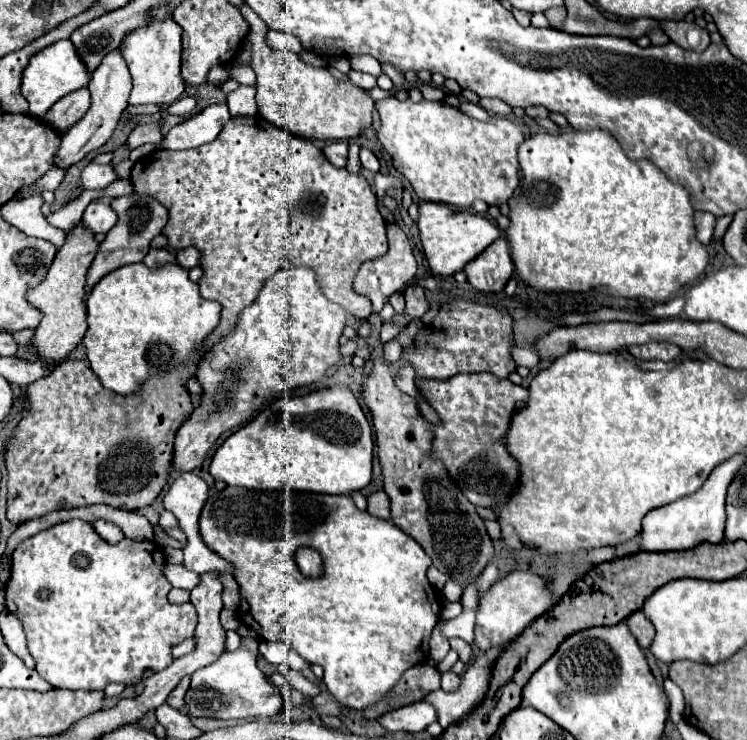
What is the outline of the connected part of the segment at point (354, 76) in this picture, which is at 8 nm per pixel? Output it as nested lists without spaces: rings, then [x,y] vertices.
[[[350,70],[348,78],[350,78],[356,86],[360,86],[360,88],[364,88],[364,90],[370,90],[370,88],[374,88],[374,86],[376,86],[376,78],[374,78],[372,74],[366,74],[366,72]]]

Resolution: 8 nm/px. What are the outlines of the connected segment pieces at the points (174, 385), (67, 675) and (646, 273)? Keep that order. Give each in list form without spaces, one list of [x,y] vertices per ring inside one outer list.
[[[202,354],[180,370],[152,376],[130,396],[106,390],[98,376],[82,362],[68,360],[58,364],[54,372],[28,386],[30,414],[18,422],[14,438],[8,444],[8,520],[16,526],[50,514],[54,510],[70,510],[90,504],[108,504],[120,510],[138,510],[150,506],[168,480],[168,462],[172,460],[172,438],[194,406],[184,382],[194,376]]]
[[[68,520],[60,522],[48,530],[42,530],[30,538],[26,538],[14,552],[12,556],[12,576],[6,584],[6,608],[10,608],[16,618],[22,622],[22,628],[26,632],[28,640],[28,650],[36,660],[36,670],[38,674],[50,682],[54,688],[68,688],[68,690],[104,690],[108,684],[118,682],[118,684],[138,684],[142,674],[152,670],[160,672],[164,670],[174,658],[172,658],[172,648],[180,644],[184,638],[190,638],[196,630],[196,608],[192,604],[170,604],[166,600],[166,594],[170,592],[170,584],[160,572],[164,562],[164,550],[154,544],[154,542],[134,542],[134,540],[120,540],[118,544],[110,544],[104,538],[98,536],[92,524],[82,522],[82,520]]]
[[[570,126],[560,128],[558,134],[538,132],[526,138],[518,148],[518,162],[520,162],[520,184],[514,190],[512,198],[508,200],[510,206],[510,228],[506,230],[506,238],[510,242],[510,252],[514,260],[514,268],[518,276],[540,292],[588,292],[590,288],[608,286],[610,296],[624,296],[624,298],[648,298],[654,302],[664,302],[670,298],[678,288],[688,282],[694,282],[704,268],[708,266],[708,250],[696,238],[694,226],[694,204],[690,192],[670,182],[670,178],[658,170],[650,160],[630,160],[618,140],[612,138],[606,130],[574,130]]]

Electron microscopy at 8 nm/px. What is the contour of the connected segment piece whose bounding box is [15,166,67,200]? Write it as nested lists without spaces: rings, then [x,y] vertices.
[[[52,167],[44,176],[38,179],[34,184],[24,186],[15,196],[15,199],[21,200],[33,196],[41,196],[45,190],[54,191],[62,182],[67,170],[59,167]]]

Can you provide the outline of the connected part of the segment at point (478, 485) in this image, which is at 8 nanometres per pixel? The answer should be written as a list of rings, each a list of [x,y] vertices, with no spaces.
[[[488,372],[458,374],[446,382],[420,380],[420,390],[442,418],[442,424],[434,426],[434,456],[442,458],[454,482],[472,504],[484,508],[506,504],[520,488],[522,466],[508,452],[504,438],[510,430],[512,412],[528,400],[528,390]]]

